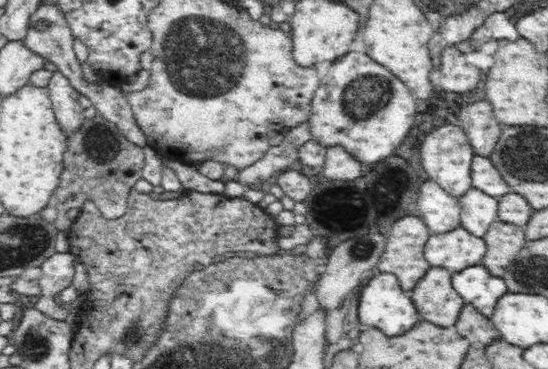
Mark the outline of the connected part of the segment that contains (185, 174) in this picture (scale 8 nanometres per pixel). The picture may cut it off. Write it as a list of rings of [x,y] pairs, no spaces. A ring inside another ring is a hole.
[[[163,159],[162,163],[164,166],[168,166],[175,171],[175,174],[179,177],[181,184],[187,191],[219,195],[223,194],[225,190],[225,183],[219,180],[211,180],[203,176],[196,168],[196,164],[180,163],[179,161],[172,161],[169,159]]]

